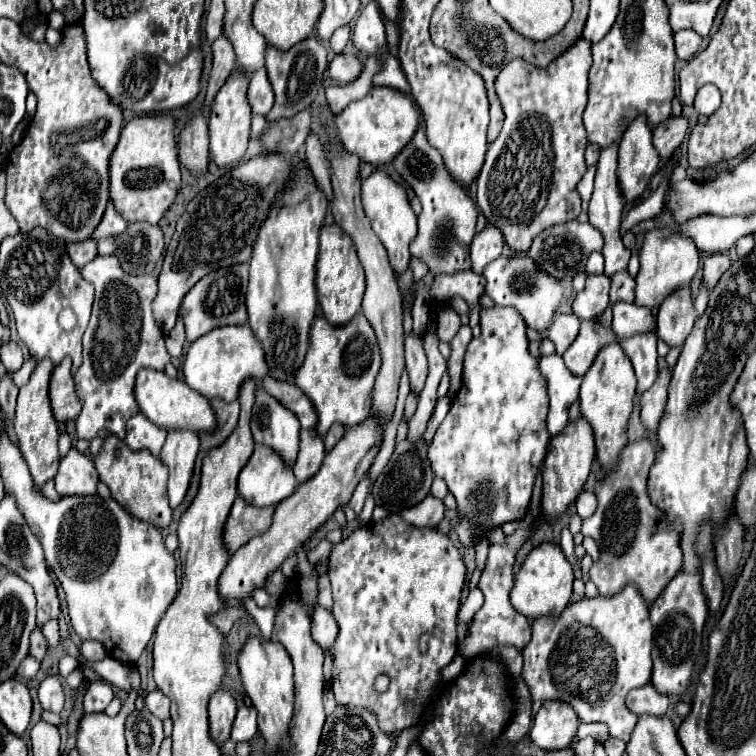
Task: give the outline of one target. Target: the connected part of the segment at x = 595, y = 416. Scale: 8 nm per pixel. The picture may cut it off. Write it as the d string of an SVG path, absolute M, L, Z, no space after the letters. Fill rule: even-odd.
M612 342L600 350L594 364L582 378L580 386L580 412L594 430L596 456L606 470L614 466L618 452L626 446L626 422L634 408L634 392L636 392L636 380L632 364L628 356L622 352L620 344Z

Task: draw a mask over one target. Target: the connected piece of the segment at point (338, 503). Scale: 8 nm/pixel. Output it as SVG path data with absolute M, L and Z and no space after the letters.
M368 416L354 428L348 428L344 438L326 454L316 476L298 486L298 490L276 506L274 520L268 532L256 536L238 552L232 554L226 570L220 576L220 594L224 598L246 598L254 588L264 586L266 576L272 574L296 548L300 548L338 508L346 506L354 488L368 474L382 442L382 422Z

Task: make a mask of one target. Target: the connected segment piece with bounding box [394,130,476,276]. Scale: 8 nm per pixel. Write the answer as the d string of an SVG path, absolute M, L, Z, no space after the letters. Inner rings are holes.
M424 130L416 132L410 148L406 148L406 152L394 160L394 168L414 188L422 202L422 212L418 216L418 236L410 246L412 258L424 262L434 276L470 270L470 242L476 232L476 204L470 198L468 188L452 178L444 166L442 154L428 144Z

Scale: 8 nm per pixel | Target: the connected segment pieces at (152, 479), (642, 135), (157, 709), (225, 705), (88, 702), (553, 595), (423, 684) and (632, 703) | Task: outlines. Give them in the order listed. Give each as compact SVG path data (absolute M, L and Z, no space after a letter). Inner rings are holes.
M110 436L104 440L104 448L100 452L100 456L96 458L96 470L98 470L98 476L100 480L110 488L110 494L112 498L136 520L142 520L142 522L148 522L150 526L158 528L158 530L164 530L164 528L170 528L172 524L172 510L170 506L166 504L166 468L162 468L160 464L160 458L152 456L150 452L130 452L130 448L126 448L126 444L122 440L118 440L116 436Z
M638 116L626 128L618 152L618 182L622 192L626 192L626 200L634 200L646 190L658 162L660 156L652 144L652 128L646 116Z
M154 690L146 696L146 708L160 720L166 720L170 716L170 698L164 696L162 692Z
M218 690L208 706L208 718L210 718L210 736L212 740L222 748L230 740L232 724L236 718L236 700L228 690Z
M92 682L86 696L84 696L84 712L92 714L92 712L104 712L106 706L112 702L114 694L112 688L104 682Z
M544 542L528 554L520 572L516 574L514 588L510 592L510 602L520 614L524 614L530 620L534 620L538 616L546 616L546 614L558 616L570 602L572 582L574 582L572 566L568 562L568 558L564 556L562 548L558 544Z
M398 514L372 522L342 538L330 554L328 576L332 582L334 616L340 628L334 648L332 692L340 706L370 708L386 734L400 732L418 722L424 706L440 688L442 670L456 654L456 614L466 580L466 564L450 538L436 528L414 528ZM376 676L388 676L390 686L382 696L372 692Z
M646 684L642 688L634 688L626 696L628 708L638 716L664 716L668 712L668 696L660 694L652 684Z

